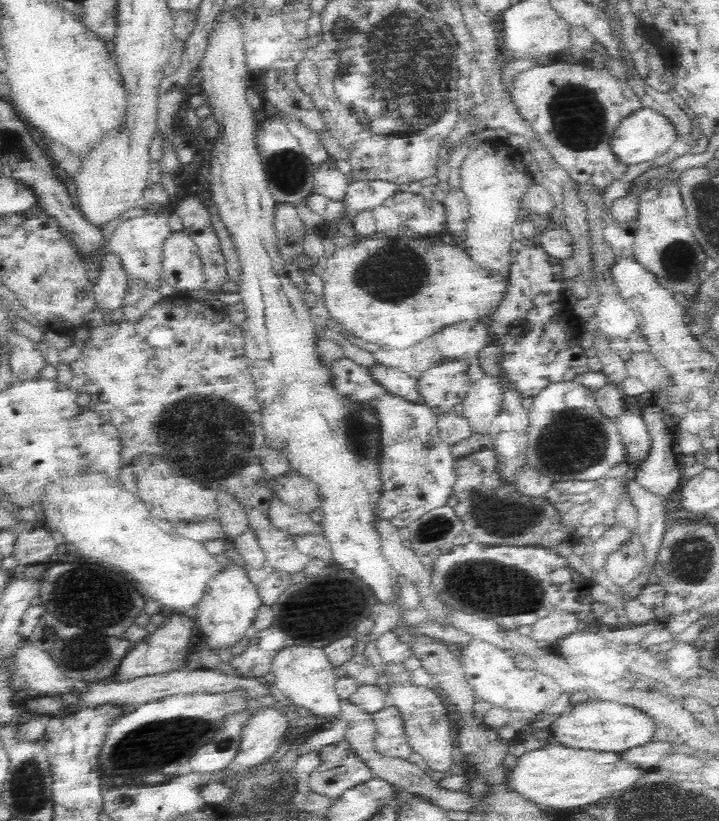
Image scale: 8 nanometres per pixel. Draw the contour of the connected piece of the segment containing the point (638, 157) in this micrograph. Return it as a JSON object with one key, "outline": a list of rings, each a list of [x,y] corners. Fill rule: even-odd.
{"outline":[[[642,108],[631,116],[623,118],[610,134],[610,153],[616,161],[626,165],[632,172],[647,167],[666,151],[675,150],[676,131],[664,115],[651,108]]]}

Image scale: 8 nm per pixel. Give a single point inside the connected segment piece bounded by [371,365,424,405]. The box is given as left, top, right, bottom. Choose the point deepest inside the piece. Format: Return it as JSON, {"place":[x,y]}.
{"place":[393,380]}

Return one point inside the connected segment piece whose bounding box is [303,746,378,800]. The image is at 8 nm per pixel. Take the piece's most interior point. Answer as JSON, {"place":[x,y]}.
{"place":[339,770]}

